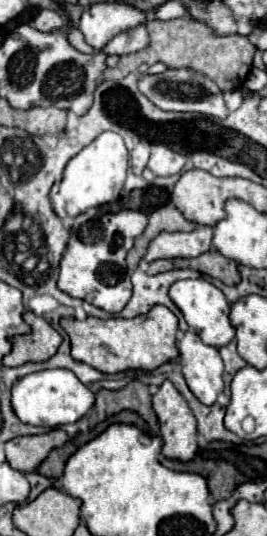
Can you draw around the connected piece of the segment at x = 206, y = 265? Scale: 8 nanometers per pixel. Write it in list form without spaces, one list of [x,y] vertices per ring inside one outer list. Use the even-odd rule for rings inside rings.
[[[204,252],[204,254],[196,256],[196,258],[186,258],[186,260],[184,258],[156,260],[156,262],[150,262],[146,272],[148,274],[160,274],[160,272],[166,272],[166,270],[172,270],[172,268],[192,268],[192,270],[198,270],[200,274],[218,278],[224,284],[230,284],[230,286],[240,282],[238,264],[234,260],[224,258],[218,252]]]

